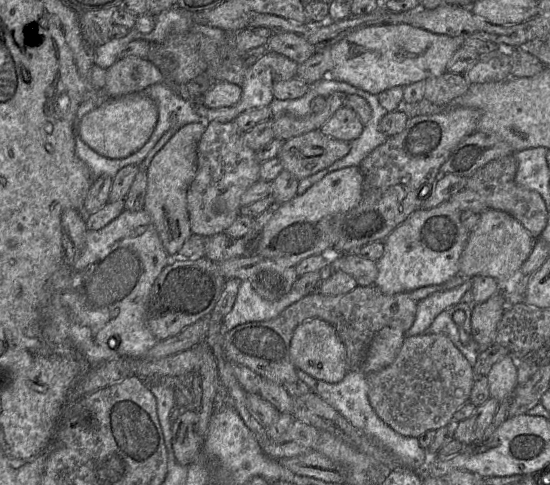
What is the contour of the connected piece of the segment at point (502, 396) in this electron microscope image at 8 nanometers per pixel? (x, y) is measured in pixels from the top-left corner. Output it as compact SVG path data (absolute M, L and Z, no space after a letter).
M507 354L496 362L487 374L490 397L503 402L509 398L517 384L517 361Z

